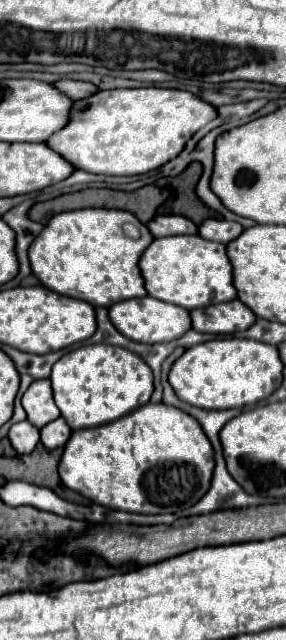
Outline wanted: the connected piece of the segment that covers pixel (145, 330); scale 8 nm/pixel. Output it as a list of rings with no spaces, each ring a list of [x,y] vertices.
[[[149,295],[143,299],[127,299],[127,301],[115,303],[109,309],[109,317],[119,333],[139,343],[167,343],[167,341],[179,339],[191,329],[191,315],[187,309],[159,301]]]

